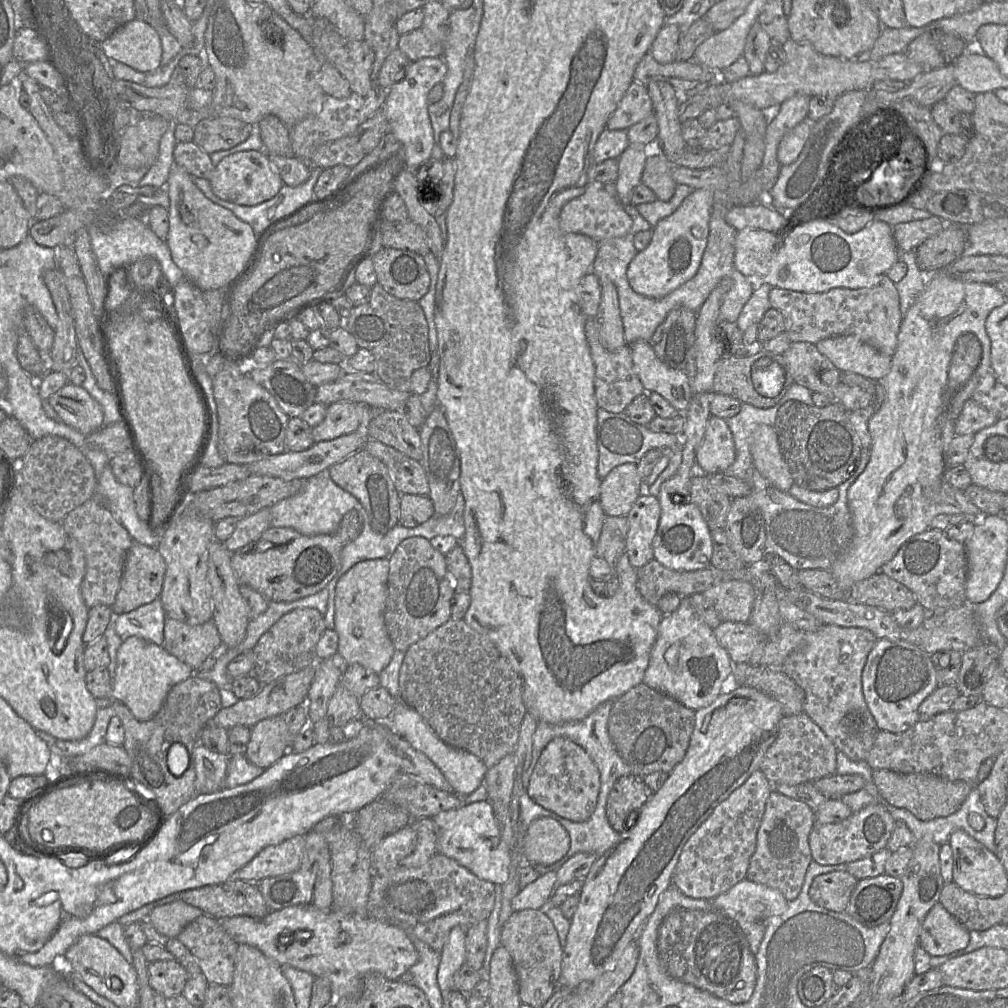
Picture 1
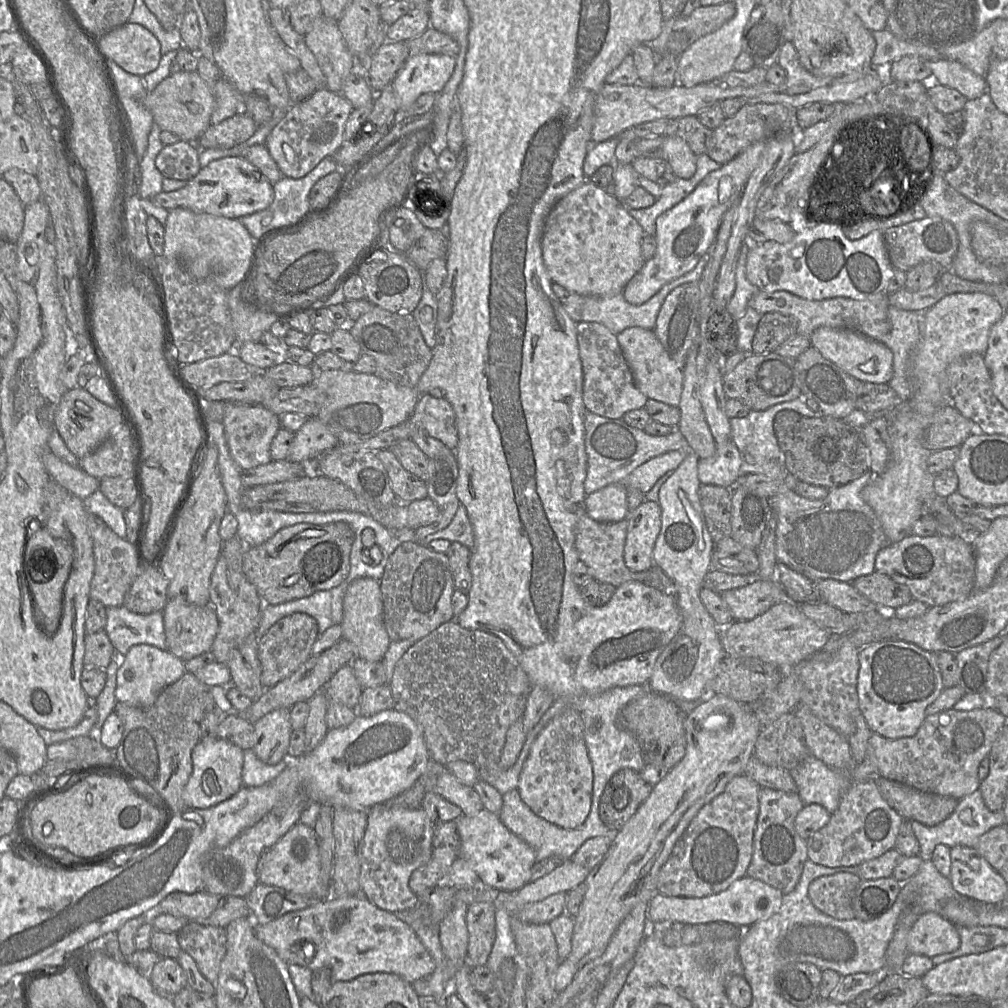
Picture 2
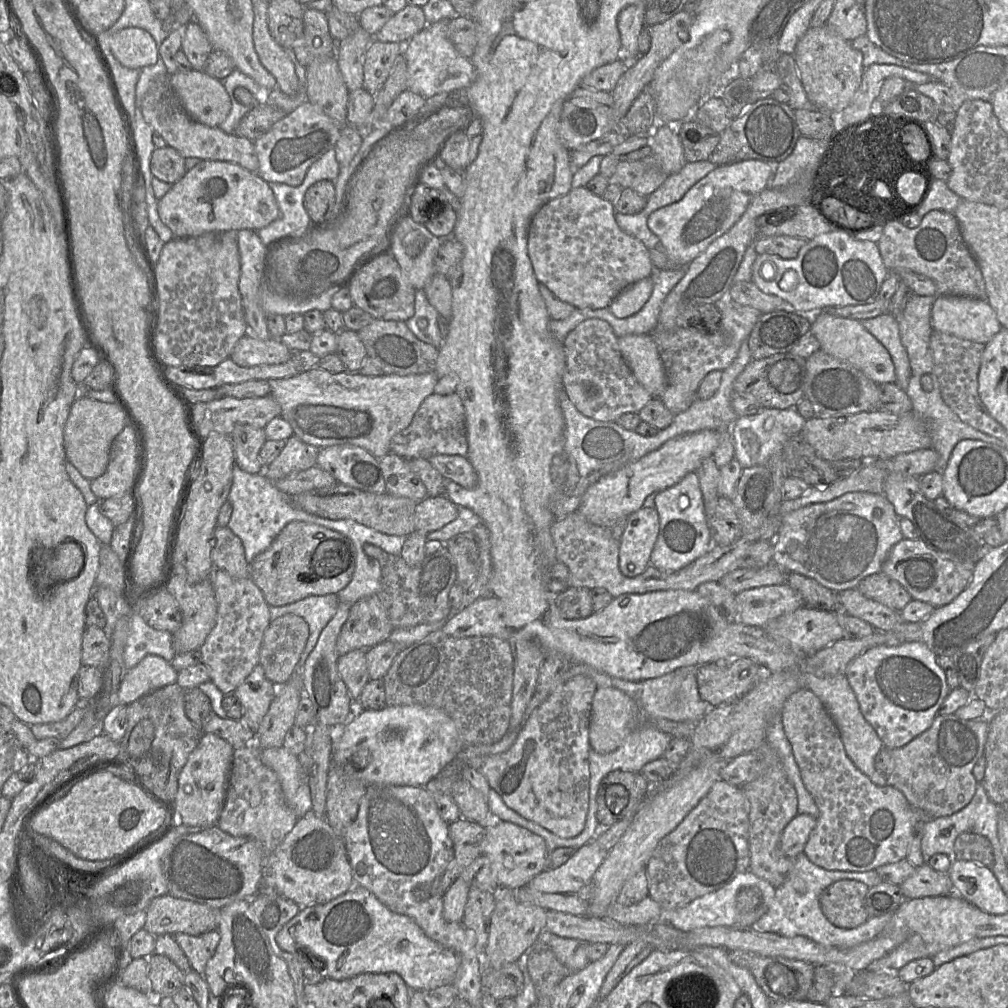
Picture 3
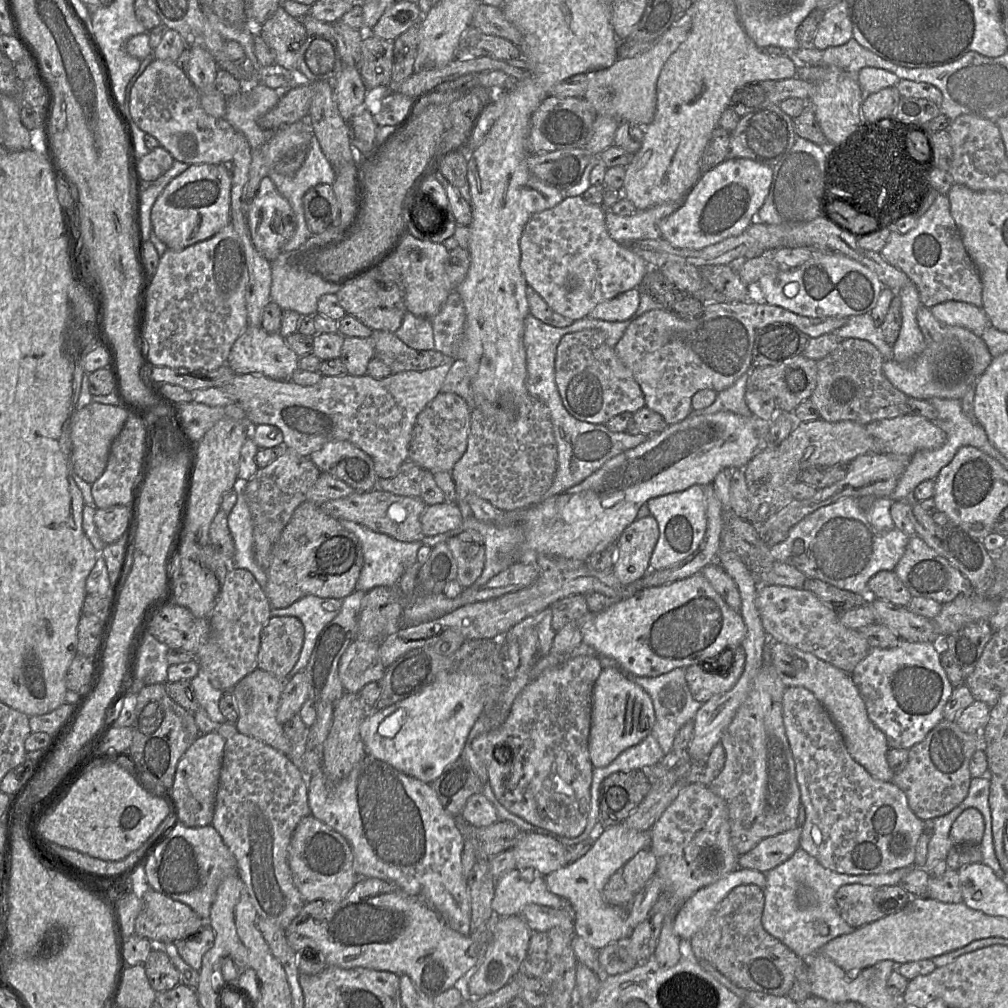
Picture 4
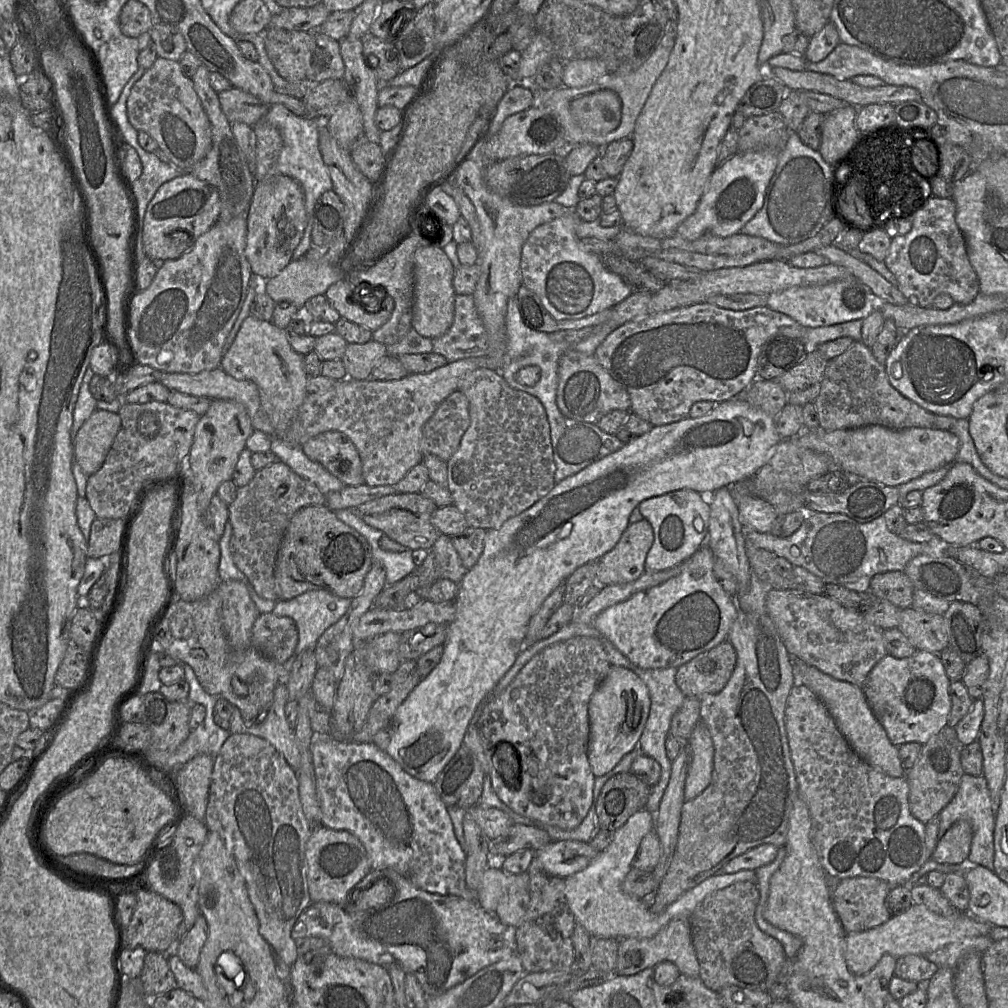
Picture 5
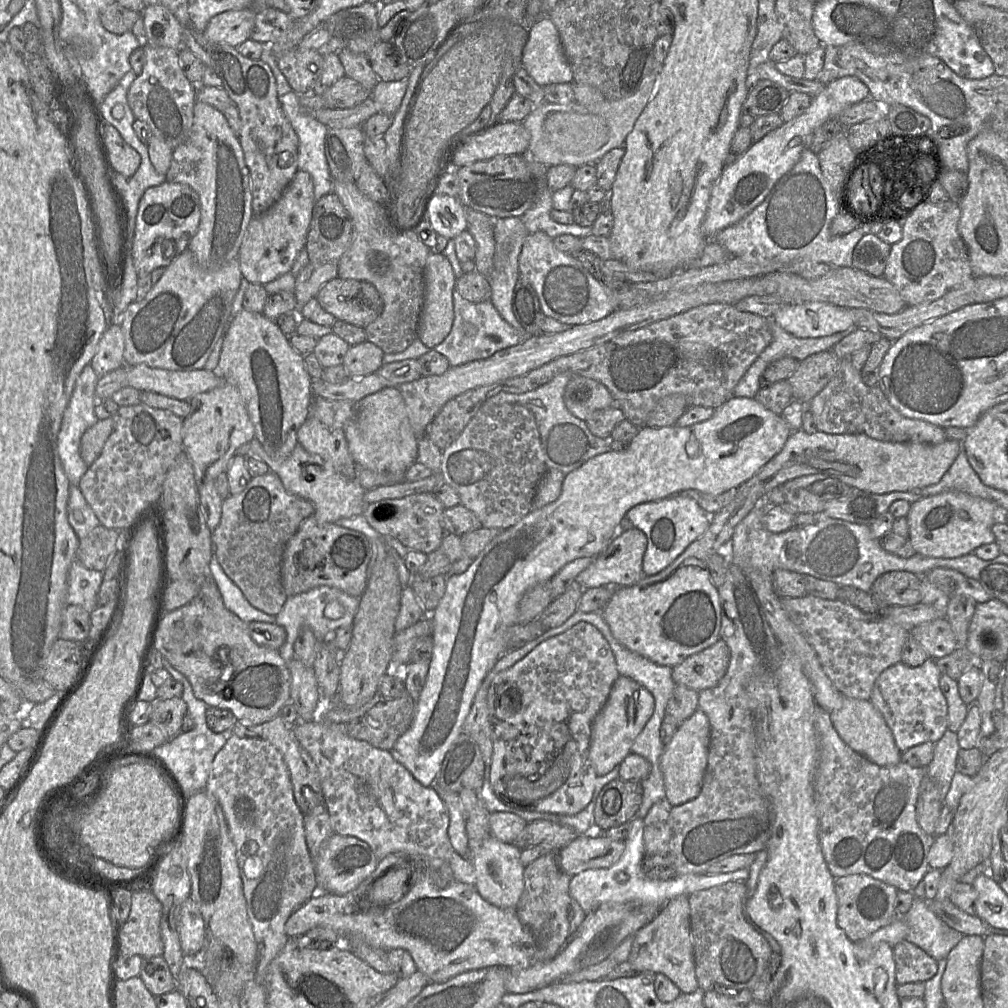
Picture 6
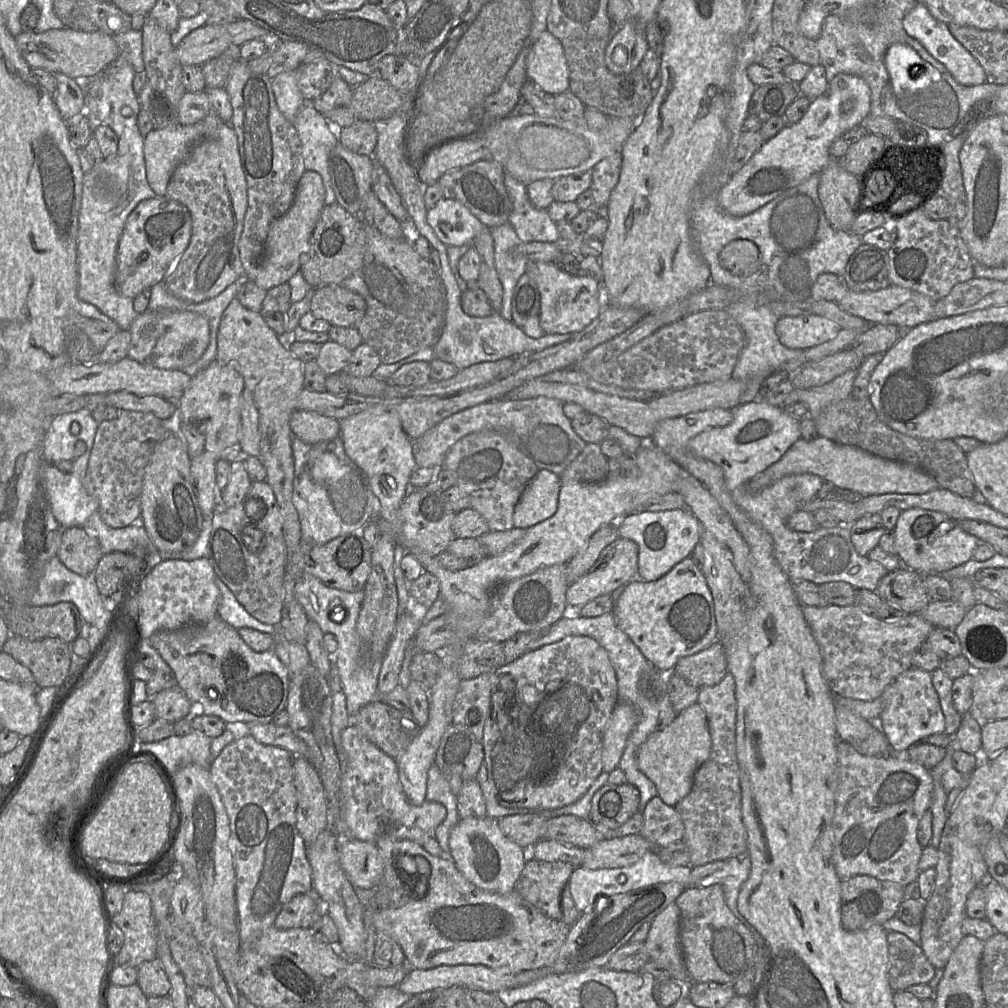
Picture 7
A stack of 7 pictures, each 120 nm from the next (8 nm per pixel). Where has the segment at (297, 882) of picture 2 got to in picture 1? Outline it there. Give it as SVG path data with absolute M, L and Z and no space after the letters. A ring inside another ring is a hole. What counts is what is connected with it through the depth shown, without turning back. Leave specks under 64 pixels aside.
M297 835L280 844L265 847L236 873L235 878L258 883L264 878L298 870L302 862L305 842L305 835Z

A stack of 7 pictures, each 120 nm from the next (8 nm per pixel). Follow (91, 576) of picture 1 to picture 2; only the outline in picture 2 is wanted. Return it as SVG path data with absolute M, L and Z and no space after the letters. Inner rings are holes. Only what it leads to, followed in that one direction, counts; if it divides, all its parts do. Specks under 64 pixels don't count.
M87 512L87 527L93 541L95 560L90 598L100 601L105 607L122 606L127 591L140 572L139 549L135 542L119 537L100 517L90 512Z

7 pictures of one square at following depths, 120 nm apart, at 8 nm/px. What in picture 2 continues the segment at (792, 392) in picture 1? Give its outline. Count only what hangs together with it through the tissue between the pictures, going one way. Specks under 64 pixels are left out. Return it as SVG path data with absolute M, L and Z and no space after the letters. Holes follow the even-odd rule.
M802 397L776 404L766 410L751 410L741 418L730 419L731 440L737 446L741 456L741 474L761 474L772 479L783 480L789 474L785 467L784 454L781 451L774 432L774 418L782 410L793 410L805 417L821 416L812 411ZM869 470L857 479L830 489L828 495L820 500L802 497L793 490L768 498L770 508L777 514L775 540L777 562L785 564L811 581L834 579L851 583L860 576L876 572L876 556L888 541L880 520L861 496L861 490L873 476Z

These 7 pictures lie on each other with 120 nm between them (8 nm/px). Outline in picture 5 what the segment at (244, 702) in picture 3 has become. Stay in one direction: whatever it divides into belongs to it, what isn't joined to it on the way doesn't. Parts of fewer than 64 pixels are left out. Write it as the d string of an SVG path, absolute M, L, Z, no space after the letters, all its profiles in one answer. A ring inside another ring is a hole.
M284 678L276 685L272 705L261 722L247 726L239 708L233 705L229 732L231 734L251 734L267 740L297 773L300 766L300 751L295 731L286 720L285 704L287 701L288 694Z

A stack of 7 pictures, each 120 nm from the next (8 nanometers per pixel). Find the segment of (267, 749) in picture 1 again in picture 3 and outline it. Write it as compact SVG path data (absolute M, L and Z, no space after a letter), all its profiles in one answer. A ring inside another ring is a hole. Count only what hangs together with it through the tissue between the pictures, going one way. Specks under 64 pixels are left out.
M295 685L279 686L269 709L256 732L256 743L262 748L283 746L286 732L294 725L302 690Z

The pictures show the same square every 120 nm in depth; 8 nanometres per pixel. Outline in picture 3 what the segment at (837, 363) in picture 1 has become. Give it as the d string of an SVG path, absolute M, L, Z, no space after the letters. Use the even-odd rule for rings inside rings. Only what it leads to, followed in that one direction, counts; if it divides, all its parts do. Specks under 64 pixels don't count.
M824 312L811 323L810 332L819 341L820 350L851 364L876 384L895 382L895 368L889 352L865 329L861 321L846 319Z

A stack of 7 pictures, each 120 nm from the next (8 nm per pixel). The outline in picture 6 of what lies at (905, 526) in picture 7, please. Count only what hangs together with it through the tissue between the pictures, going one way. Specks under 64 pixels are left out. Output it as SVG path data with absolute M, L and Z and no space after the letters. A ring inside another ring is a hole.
M946 491L922 497L911 504L906 520L908 540L917 554L934 558L957 558L995 542L992 527L1003 522L1003 512L995 502L963 492Z

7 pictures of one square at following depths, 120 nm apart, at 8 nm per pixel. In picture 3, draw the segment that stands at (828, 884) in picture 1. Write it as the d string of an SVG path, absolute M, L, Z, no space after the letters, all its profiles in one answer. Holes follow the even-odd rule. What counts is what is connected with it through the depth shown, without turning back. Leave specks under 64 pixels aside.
M843 879L826 887L819 897L824 916L836 927L852 929L865 923L869 916L864 907L868 886Z

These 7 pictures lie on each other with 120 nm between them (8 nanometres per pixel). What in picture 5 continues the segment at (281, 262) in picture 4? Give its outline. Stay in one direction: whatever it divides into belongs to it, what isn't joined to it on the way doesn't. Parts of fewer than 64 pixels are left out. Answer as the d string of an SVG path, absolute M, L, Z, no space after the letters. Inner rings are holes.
M304 256L298 260L291 260L277 276L268 279L265 291L275 303L290 302L302 310L307 300L317 295L324 295L332 284L341 279L342 272L337 264L316 263Z

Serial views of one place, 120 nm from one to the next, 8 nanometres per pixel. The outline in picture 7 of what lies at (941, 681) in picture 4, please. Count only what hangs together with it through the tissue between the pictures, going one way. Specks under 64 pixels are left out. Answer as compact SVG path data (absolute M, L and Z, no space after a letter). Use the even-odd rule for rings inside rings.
M911 667L897 676L881 695L884 709L877 726L885 735L892 753L905 754L918 740L945 731L945 719L931 673Z

